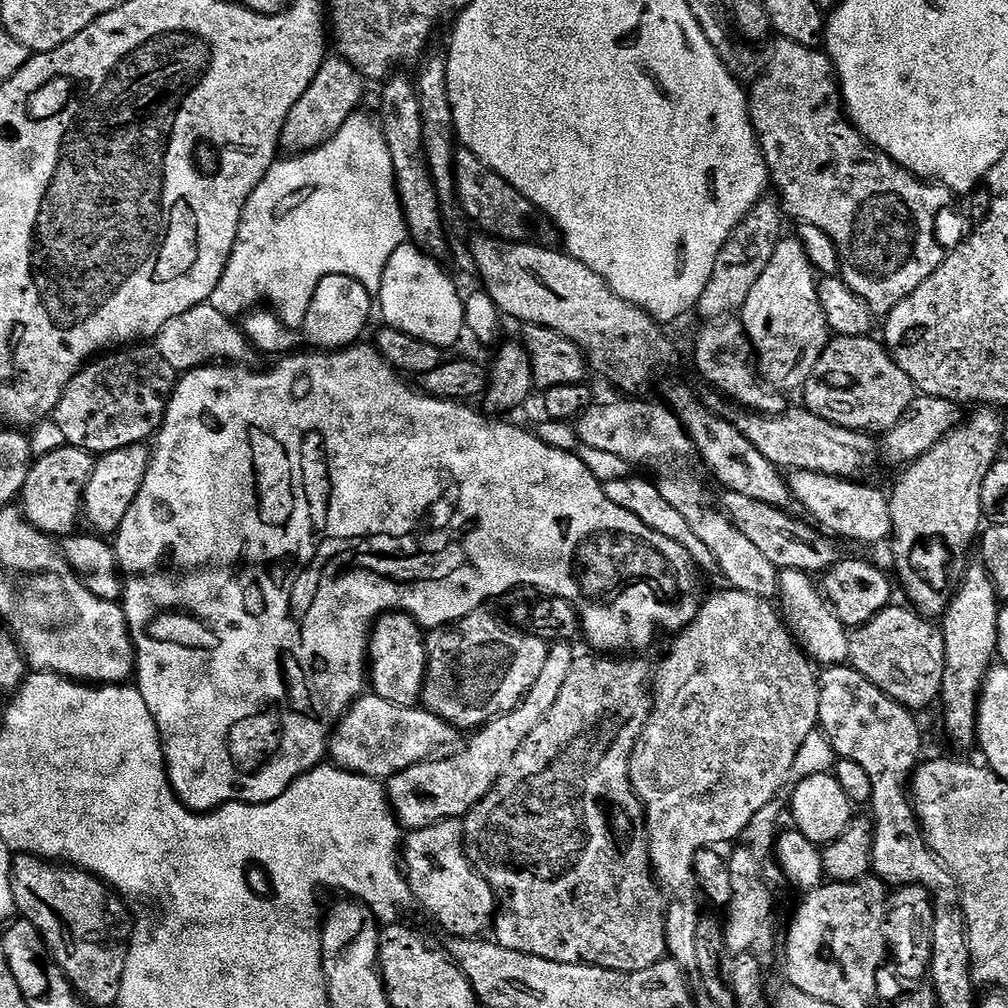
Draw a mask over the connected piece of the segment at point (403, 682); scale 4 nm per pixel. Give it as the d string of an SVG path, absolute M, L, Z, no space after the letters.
M401 611L386 612L376 617L370 629L367 663L370 669L370 688L375 695L398 706L417 707L424 694L427 665L426 636L414 617Z

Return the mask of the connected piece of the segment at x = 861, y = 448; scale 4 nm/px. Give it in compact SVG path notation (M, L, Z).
M739 406L729 407L726 418L743 434L766 458L781 470L810 470L818 474L839 476L841 478L859 477L863 468L868 468L878 460L878 444L867 432L855 432L837 424L818 418L818 414L808 411L803 406L789 407L788 411L777 416L763 416L761 412L750 412Z

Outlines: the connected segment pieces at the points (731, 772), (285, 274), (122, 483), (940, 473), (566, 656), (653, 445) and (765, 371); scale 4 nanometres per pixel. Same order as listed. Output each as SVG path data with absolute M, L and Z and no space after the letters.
M723 590L716 592L712 597L705 599L700 605L700 613L692 619L691 624L683 629L675 637L676 645L672 648L672 653L660 664L660 669L655 669L650 680L650 695L652 698L652 711L650 719L645 724L642 734L636 739L636 745L632 751L632 757L628 765L630 766L630 782L636 792L637 798L644 804L644 818L646 821L646 835L648 837L648 853L654 879L667 901L664 909L664 938L668 944L667 955L675 960L679 968L685 970L695 970L698 966L698 954L694 943L694 930L702 922L700 916L701 891L697 887L696 875L693 872L695 866L695 855L704 849L711 849L713 846L720 846L723 840L739 841L744 835L744 831L750 826L754 814L762 810L767 804L773 803L777 799L780 787L784 783L789 783L792 767L798 758L798 750L806 742L806 738L817 731L820 723L818 714L818 698L820 697L820 682L817 669L804 649L801 648L795 638L789 632L789 627L782 619L781 613L771 608L767 599L737 592L735 590Z
M353 114L351 118L334 134L327 143L312 149L311 152L302 152L289 155L289 160L284 158L277 159L272 169L262 178L262 182L252 193L244 207L242 222L238 230L238 240L232 251L230 262L222 274L222 282L214 290L210 303L214 310L222 310L222 314L233 318L240 318L249 310L255 309L265 300L265 305L270 306L277 318L291 330L300 330L306 320L307 310L310 308L311 299L314 298L315 288L327 275L348 275L350 278L357 279L371 294L379 293L382 286L382 274L386 270L386 262L390 262L390 254L398 250L398 246L405 243L406 225L404 223L404 211L400 209L400 196L396 193L396 175L394 174L394 162L390 158L390 150L384 141L384 133L377 121L368 116Z
M147 443L131 444L122 450L103 453L93 463L92 472L84 484L82 493L82 516L93 533L101 537L111 537L122 526L122 518L126 518L126 510L138 496L138 490L144 484L150 448Z
M980 406L977 407L975 411L976 413L974 413L973 416L969 418L969 420L967 417L967 419L965 419L963 423L961 423L957 428L955 428L950 434L946 434L944 437L942 437L941 440L939 440L938 443L936 443L934 447L929 450L929 452L927 452L926 454L922 454L919 458L917 458L917 460L914 460L911 464L907 465L907 467L905 467L903 471L901 471L904 473L902 473L901 476L897 478L896 485L893 486L892 492L890 491L890 495L888 496L888 505L890 506L890 518L892 519L892 534L890 537L890 545L892 544L892 560L894 563L896 563L897 577L895 576L895 579L898 581L898 584L898 579L900 579L900 584L902 587L904 587L905 594L908 595L909 601L907 600L907 603L911 605L911 607L915 609L915 611L919 612L920 615L925 618L943 617L944 611L948 609L948 607L950 606L950 602L954 598L956 589L960 587L960 579L964 577L964 571L966 571L967 568L970 566L970 559L968 560L968 547L970 547L972 543L972 547L977 543L978 537L981 535L982 532L982 521L984 520L984 511L982 510L982 482L986 482L986 474L990 474L990 466L994 466L997 462L998 457L1001 455L1000 439L1002 439L1004 436L1004 424L1002 421L1000 421L999 414L996 413L999 411L997 411L997 409L992 406Z
M568 642L553 643L548 649L546 662L538 673L538 682L530 686L520 705L488 724L481 724L469 735L472 737L469 738L468 745L457 756L448 756L445 760L429 758L387 777L388 803L392 805L401 829L417 832L439 820L463 818L479 800L486 798L506 766L510 766L510 758L518 754L518 746L530 738L530 733L536 729L538 722L542 722L542 718L550 714L554 702L558 702L558 694L566 683L566 677L570 675L574 659L571 647L573 645Z
M620 398L617 404L593 402L575 421L579 443L586 447L618 454L632 466L660 464L664 456L692 456L694 449L688 431L675 413L663 403L647 404L640 398Z
M781 239L780 245L774 250L774 258L770 258L770 266L766 266L754 290L750 290L750 298L746 298L742 309L742 323L752 343L756 366L764 377L764 383L778 392L792 394L795 388L796 391L803 389L814 366L818 366L818 358L822 358L830 339L830 329L816 289L818 273L812 267L800 239L788 239Z

